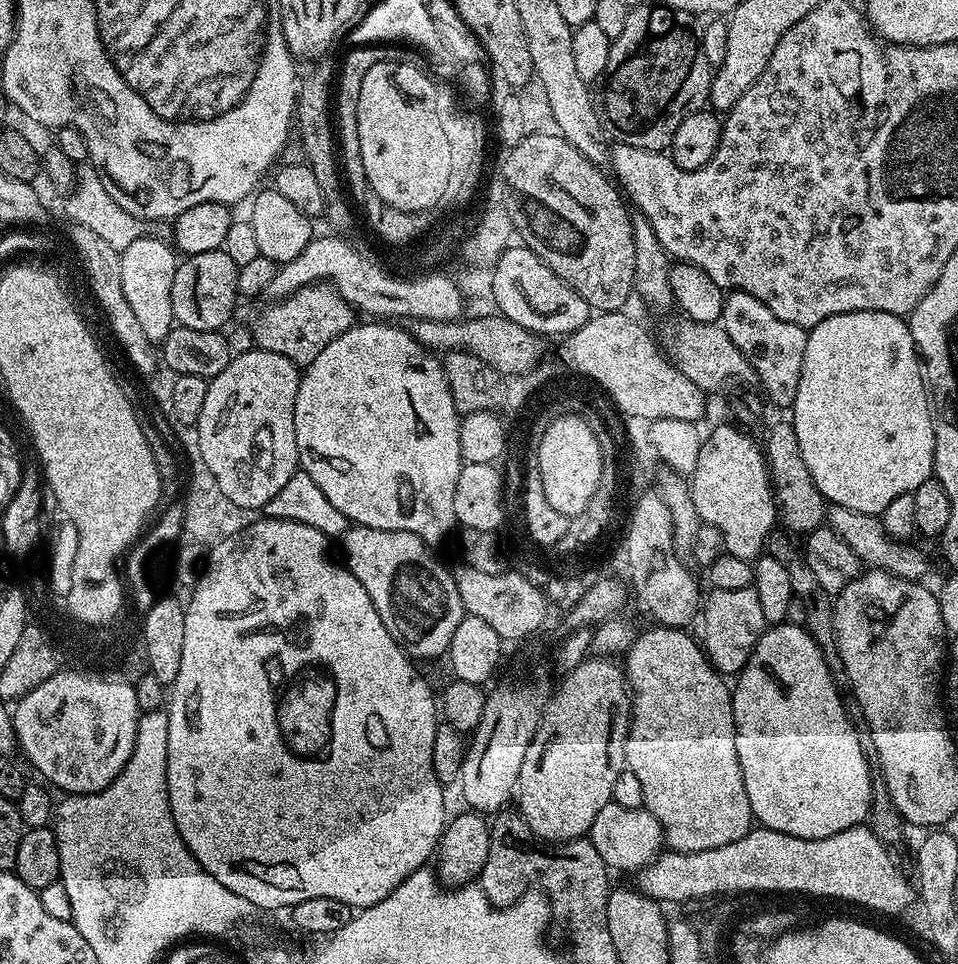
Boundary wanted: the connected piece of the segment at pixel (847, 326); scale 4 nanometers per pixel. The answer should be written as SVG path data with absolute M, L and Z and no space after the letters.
M847 312L826 318L813 326L808 332L806 354L802 358L802 378L798 378L798 394L790 409L790 422L794 426L794 434L798 434L798 450L802 450L802 462L806 462L810 478L814 478L817 493L828 504L847 506L848 509L858 510L862 514L880 516L886 510L886 506L894 502L894 498L909 495L918 490L922 482L933 479L936 467L936 426L930 407L930 393L922 371L922 361L916 350L909 321L903 316L885 312Z

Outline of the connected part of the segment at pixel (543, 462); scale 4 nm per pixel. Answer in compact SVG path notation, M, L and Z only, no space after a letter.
M555 417L542 434L536 458L536 466L541 471L542 487L550 505L558 510L558 513L569 518L582 514L590 498L594 498L594 490L598 490L604 461L602 450L598 446L598 438L594 436L594 431L583 417Z

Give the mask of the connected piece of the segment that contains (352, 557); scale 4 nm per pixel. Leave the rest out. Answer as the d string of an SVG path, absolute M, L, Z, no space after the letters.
M350 526L342 537L343 563L362 582L378 618L409 657L447 653L458 622L466 615L452 572L432 557L433 549L409 532Z

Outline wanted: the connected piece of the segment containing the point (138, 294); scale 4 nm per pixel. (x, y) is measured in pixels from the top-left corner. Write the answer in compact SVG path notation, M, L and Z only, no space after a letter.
M145 234L139 236L134 242L130 242L130 246L126 246L124 251L120 253L122 291L126 294L126 299L130 302L130 307L134 310L135 317L138 318L143 333L152 342L164 341L166 334L174 326L172 307L170 306L170 286L174 282L178 256L173 245L167 239L164 240L159 240L158 237L151 236L151 234Z

